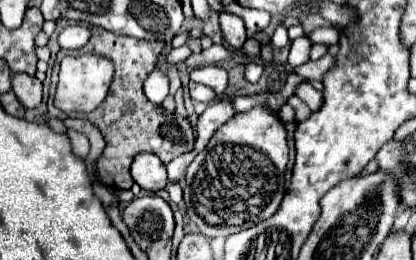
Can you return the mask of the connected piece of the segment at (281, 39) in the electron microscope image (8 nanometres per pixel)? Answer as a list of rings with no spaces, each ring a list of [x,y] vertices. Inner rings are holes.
[[[277,24],[275,26],[275,34],[271,38],[271,44],[279,50],[283,50],[285,46],[289,46],[289,36],[287,36],[287,28],[283,24]]]

